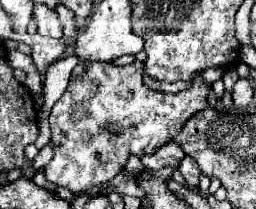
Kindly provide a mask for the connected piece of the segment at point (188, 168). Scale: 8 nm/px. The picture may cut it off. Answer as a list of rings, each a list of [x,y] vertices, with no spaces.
[[[186,156],[182,162],[180,162],[180,168],[178,168],[186,180],[186,186],[188,188],[198,188],[198,182],[200,182],[200,168],[196,164],[196,160],[192,160],[190,156]]]

